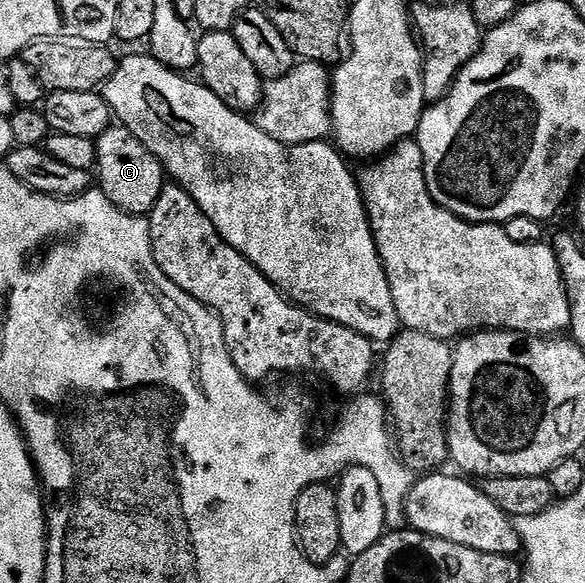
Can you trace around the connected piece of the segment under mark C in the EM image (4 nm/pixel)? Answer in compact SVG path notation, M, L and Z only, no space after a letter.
M112 125L107 130L102 131L99 134L99 138L94 140L94 145L95 166L93 168L93 175L97 180L97 187L99 183L100 189L103 190L104 197L119 210L116 212L122 213L124 216L146 217L150 215L157 197L165 186L165 172L159 162L126 129L119 125Z

